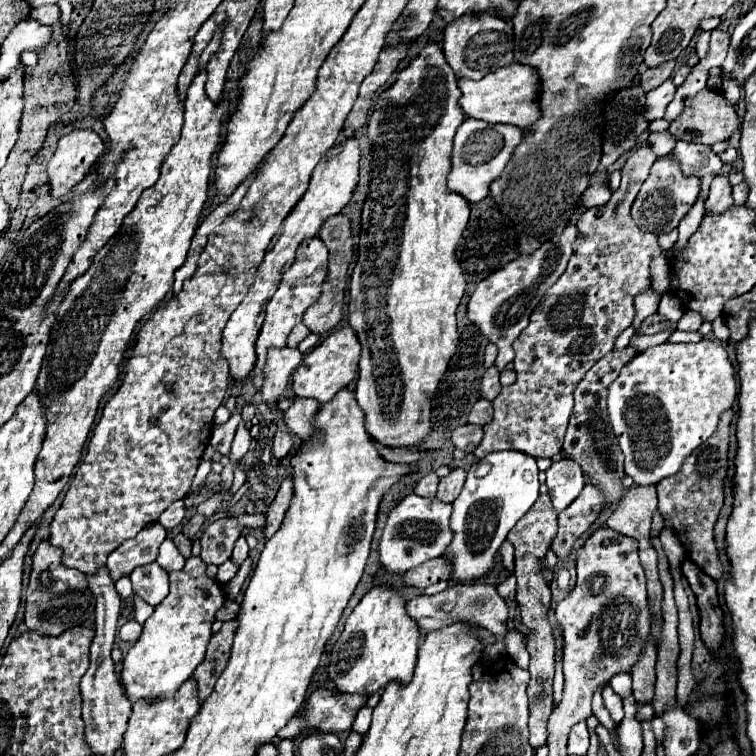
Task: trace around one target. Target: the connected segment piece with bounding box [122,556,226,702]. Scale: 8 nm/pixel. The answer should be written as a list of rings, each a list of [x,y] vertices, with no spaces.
[[[192,556],[186,560],[182,570],[170,572],[170,594],[154,606],[152,616],[144,622],[140,640],[124,658],[122,682],[126,686],[126,696],[132,702],[140,698],[154,700],[168,692],[176,692],[182,682],[192,676],[196,666],[204,660],[212,636],[212,622],[224,600],[224,586],[216,578],[206,576],[206,564],[202,558]]]

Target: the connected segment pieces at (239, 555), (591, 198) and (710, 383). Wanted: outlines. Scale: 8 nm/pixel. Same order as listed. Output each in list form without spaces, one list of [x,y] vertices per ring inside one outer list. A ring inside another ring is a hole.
[[[242,534],[238,540],[236,540],[236,544],[234,544],[234,562],[236,564],[242,564],[242,560],[248,556],[248,544],[246,544],[246,536]]]
[[[596,170],[588,178],[590,178],[590,186],[584,190],[578,204],[582,208],[592,208],[592,206],[606,204],[612,196],[612,190],[610,190],[610,184],[608,184],[608,170]]]
[[[702,340],[698,344],[664,342],[646,348],[644,352],[638,352],[628,364],[624,364],[620,376],[608,388],[610,424],[626,458],[624,464],[626,474],[634,480],[634,484],[656,484],[658,480],[680,472],[684,460],[716,432],[722,412],[732,408],[736,398],[738,398],[736,372],[728,358],[726,348],[718,342],[712,340]],[[632,400],[636,402],[638,414],[636,418],[632,418],[632,422],[628,422]]]

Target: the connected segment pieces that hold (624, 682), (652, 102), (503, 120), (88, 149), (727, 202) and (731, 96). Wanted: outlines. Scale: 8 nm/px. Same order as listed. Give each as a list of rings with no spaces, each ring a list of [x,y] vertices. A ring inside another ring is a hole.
[[[618,672],[618,674],[612,676],[610,686],[614,688],[614,692],[616,692],[620,698],[626,698],[626,696],[632,692],[632,678],[630,678],[628,672]]]
[[[668,78],[658,88],[654,88],[654,90],[648,92],[648,96],[646,96],[646,108],[648,108],[650,120],[656,120],[656,118],[664,116],[664,110],[670,104],[670,100],[674,98],[674,92],[676,92],[676,86],[674,86],[672,78]]]
[[[512,62],[510,66],[498,68],[496,72],[486,74],[482,80],[474,82],[468,78],[458,80],[458,88],[462,92],[460,108],[466,116],[480,118],[486,122],[500,122],[500,124],[512,124],[522,130],[528,130],[542,114],[540,104],[540,80],[534,68]]]
[[[72,130],[62,136],[48,162],[50,190],[54,196],[68,194],[104,152],[104,142],[94,130]]]
[[[728,176],[714,178],[712,186],[710,186],[710,194],[704,202],[704,216],[720,216],[732,204],[734,204],[734,200],[732,200],[732,186],[728,182]]]
[[[722,74],[722,92],[724,92],[724,96],[726,96],[732,104],[736,104],[738,98],[740,98],[740,86],[738,86],[736,80],[732,80],[728,74]]]

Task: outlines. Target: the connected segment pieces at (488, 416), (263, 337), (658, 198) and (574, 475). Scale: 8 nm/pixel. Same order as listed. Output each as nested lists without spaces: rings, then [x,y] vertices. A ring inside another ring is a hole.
[[[480,398],[480,400],[472,406],[470,416],[468,416],[468,422],[470,422],[470,424],[480,424],[480,426],[484,426],[484,424],[488,424],[490,420],[492,420],[492,402]]]
[[[316,236],[304,240],[298,246],[298,250],[296,250],[294,264],[288,268],[288,272],[284,272],[284,276],[282,276],[282,280],[278,284],[278,290],[274,292],[272,300],[266,306],[266,318],[264,318],[262,330],[260,330],[258,340],[256,340],[256,356],[258,358],[256,358],[254,370],[252,370],[252,386],[258,392],[260,392],[262,384],[264,384],[264,378],[266,378],[264,376],[264,368],[266,368],[266,360],[268,360],[268,350],[286,346],[288,334],[292,332],[292,328],[296,324],[302,322],[302,314],[306,312],[306,308],[312,306],[314,302],[318,302],[326,272],[328,272],[328,250],[326,250],[326,246]]]
[[[668,156],[658,158],[650,170],[650,176],[642,184],[638,196],[632,204],[632,218],[640,230],[654,232],[654,234],[672,232],[680,224],[680,220],[690,212],[690,208],[694,206],[698,192],[700,192],[698,178],[684,176],[680,172],[680,168],[676,168],[676,164],[672,164],[672,160],[668,160]]]
[[[570,458],[552,462],[552,466],[546,470],[546,486],[556,512],[562,512],[584,488],[580,466]]]

